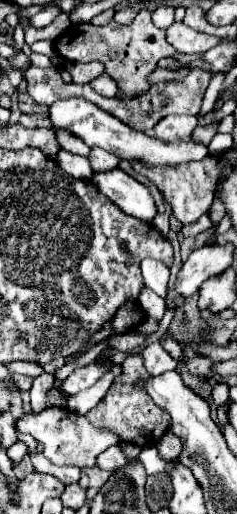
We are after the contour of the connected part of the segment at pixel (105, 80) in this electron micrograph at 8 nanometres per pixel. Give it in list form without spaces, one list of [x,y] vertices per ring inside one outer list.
[[[106,73],[93,80],[93,88],[96,92],[105,97],[115,97],[118,92],[116,82]]]

